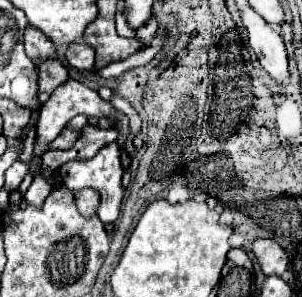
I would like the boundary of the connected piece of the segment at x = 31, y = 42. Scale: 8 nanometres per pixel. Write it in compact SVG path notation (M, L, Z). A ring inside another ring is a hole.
M27 27L27 33L25 33L25 51L31 59L35 61L45 61L45 59L51 59L57 55L57 49L55 45L35 27Z

